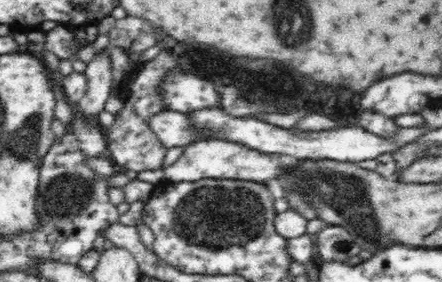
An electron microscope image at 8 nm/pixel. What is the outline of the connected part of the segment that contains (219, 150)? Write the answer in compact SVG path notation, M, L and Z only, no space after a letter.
M200 139L185 146L182 156L163 171L165 180L172 183L213 178L261 181L262 184L269 184L268 182L279 175L280 166L288 164L288 168L292 169L298 161L286 156L263 154L234 141Z

